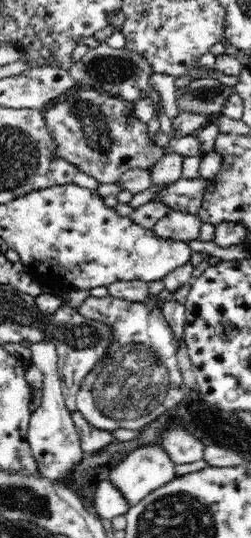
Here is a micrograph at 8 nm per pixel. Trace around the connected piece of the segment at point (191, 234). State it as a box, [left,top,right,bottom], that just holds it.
[153,211,203,243]

